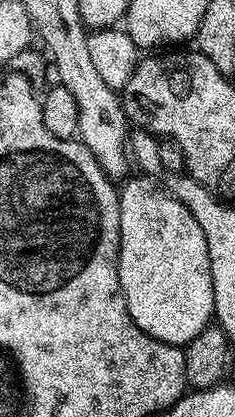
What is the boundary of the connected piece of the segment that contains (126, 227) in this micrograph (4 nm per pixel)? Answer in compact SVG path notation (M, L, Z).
M144 174L130 175L120 185L117 201L119 202L119 234L121 235L121 253L117 259L119 282L121 283L121 293L125 296L125 301L127 302L127 310L131 314L135 326L139 326L139 330L143 330L147 335L159 342L167 342L178 346L189 344L205 328L210 327L211 321L214 319L211 262L207 258L207 238L203 238L203 229L200 228L199 222L195 222L195 217L191 215L191 210L187 210L187 206L183 206L164 186L151 176Z

